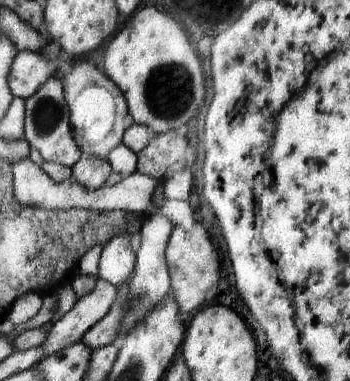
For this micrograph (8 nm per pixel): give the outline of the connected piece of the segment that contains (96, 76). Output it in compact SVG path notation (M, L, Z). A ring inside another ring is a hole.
M82 60L67 69L62 81L70 111L74 140L89 157L108 160L108 154L122 143L123 134L132 123L123 92L110 80L101 67Z

